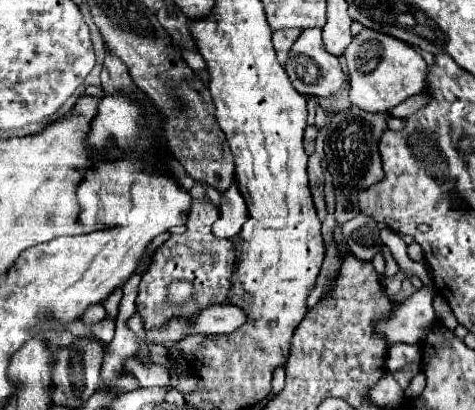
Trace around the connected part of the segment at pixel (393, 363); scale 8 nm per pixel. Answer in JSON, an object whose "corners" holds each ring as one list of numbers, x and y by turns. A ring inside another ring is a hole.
{"corners":[[392,345,390,351,388,351,388,357,386,357,386,367,388,371,396,371,404,365,410,365,410,363,418,363,422,357,422,351,420,351,420,345]]}

